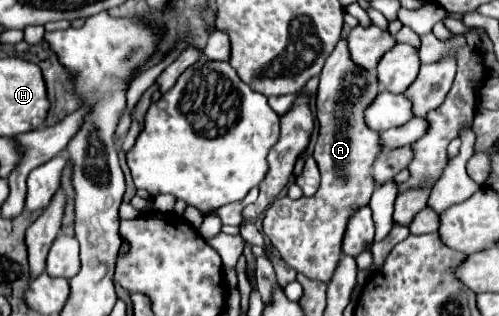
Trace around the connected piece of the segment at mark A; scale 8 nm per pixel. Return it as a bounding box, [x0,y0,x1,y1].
[264,38,380,282]

